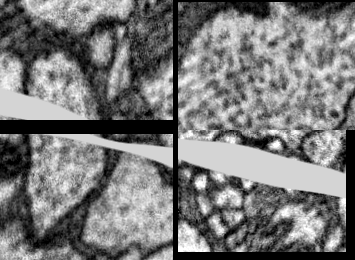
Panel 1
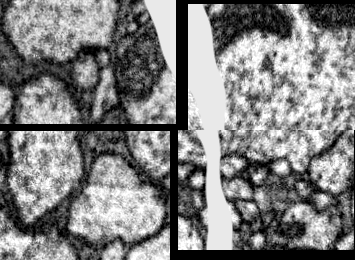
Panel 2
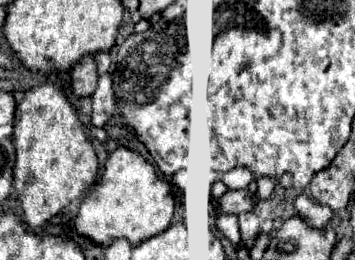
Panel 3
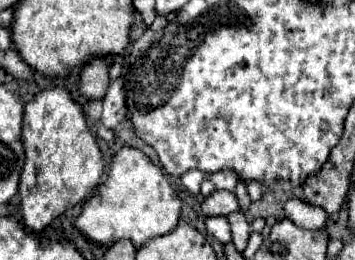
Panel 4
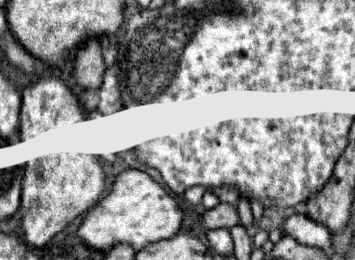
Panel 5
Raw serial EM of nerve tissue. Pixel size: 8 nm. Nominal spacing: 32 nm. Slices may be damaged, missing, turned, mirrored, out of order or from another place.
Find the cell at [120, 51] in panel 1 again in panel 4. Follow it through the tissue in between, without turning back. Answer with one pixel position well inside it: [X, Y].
[115, 107]

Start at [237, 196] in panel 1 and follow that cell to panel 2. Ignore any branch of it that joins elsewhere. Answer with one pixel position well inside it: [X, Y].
[232, 188]

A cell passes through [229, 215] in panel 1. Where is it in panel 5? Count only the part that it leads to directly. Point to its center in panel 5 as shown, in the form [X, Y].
[243, 245]

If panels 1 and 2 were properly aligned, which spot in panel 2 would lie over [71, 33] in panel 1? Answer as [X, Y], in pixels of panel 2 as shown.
[58, 58]

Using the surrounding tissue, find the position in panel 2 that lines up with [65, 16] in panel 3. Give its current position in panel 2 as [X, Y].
[61, 13]

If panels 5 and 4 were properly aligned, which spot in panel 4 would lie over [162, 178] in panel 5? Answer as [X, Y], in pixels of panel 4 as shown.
[158, 159]

